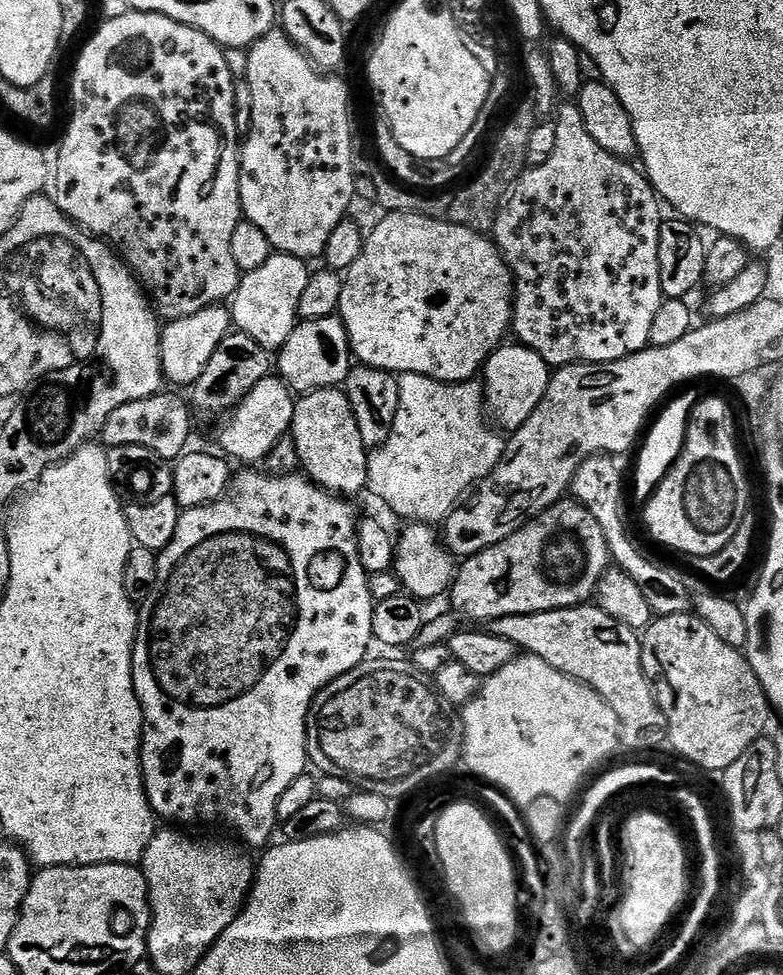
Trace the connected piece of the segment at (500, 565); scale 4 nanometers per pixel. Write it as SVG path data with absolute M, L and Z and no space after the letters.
M565 498L549 506L528 524L522 525L517 532L510 534L510 538L467 557L459 565L452 581L451 611L461 617L464 615L468 620L491 622L518 614L579 608L587 605L595 597L598 582L609 566L610 553L606 546L606 534L602 534L598 518L594 518L594 514L590 514L588 508L577 504L575 499Z

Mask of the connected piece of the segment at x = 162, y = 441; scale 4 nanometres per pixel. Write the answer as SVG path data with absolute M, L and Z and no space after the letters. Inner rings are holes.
M168 391L159 392L150 398L138 399L114 410L107 419L106 426L100 433L103 443L108 448L122 445L144 446L169 462L184 454L189 447L192 430L192 414L189 403Z

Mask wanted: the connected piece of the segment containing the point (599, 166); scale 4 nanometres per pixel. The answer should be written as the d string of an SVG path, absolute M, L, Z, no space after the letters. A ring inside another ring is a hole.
M564 102L557 107L554 113L554 123L558 130L558 139L554 146L554 154L542 162L542 166L528 166L524 169L516 181L509 188L507 196L500 205L490 233L500 253L504 255L504 261L508 263L508 269L514 277L514 299L512 302L512 327L516 332L515 339L525 344L530 350L534 350L553 369L564 368L568 364L605 364L606 362L618 362L630 354L640 352L650 345L650 330L658 310L665 302L662 290L662 278L658 270L658 238L660 237L660 225L662 223L659 214L659 204L662 201L652 181L639 167L636 168L627 159L610 154L590 138L590 130L586 130L586 122L582 122L582 110L579 103Z

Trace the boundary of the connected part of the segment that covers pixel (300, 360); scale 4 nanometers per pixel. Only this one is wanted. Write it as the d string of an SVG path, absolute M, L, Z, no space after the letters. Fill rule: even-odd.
M339 315L300 320L278 351L278 375L296 394L317 392L323 388L340 388L353 366L352 347L346 326L340 321Z

